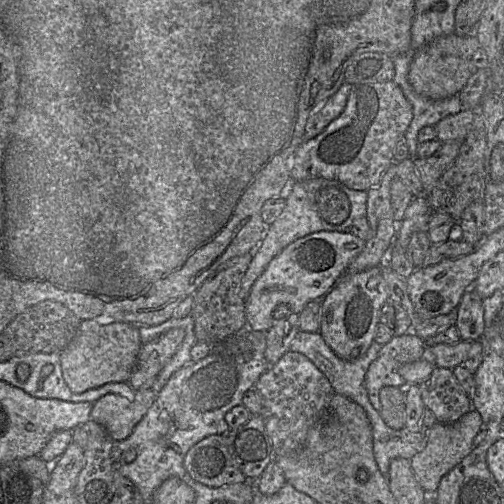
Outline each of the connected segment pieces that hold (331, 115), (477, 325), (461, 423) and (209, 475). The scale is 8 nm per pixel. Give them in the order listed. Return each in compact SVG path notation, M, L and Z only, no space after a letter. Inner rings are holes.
M344 82L339 90L325 102L312 120L307 123L305 141L320 134L331 121L343 112L352 87L351 84Z
M468 288L457 307L457 322L462 340L479 340L485 330L483 300L474 288Z
M475 409L470 410L453 423L437 422L426 435L427 444L423 451L414 455L411 466L420 486L429 495L434 495L441 479L453 467L459 464L473 450L473 441L484 427L481 415Z
M225 434L210 435L193 445L183 466L193 480L209 487L247 481L229 452Z

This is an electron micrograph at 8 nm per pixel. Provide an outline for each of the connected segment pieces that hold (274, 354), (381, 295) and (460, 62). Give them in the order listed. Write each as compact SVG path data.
M299 314L276 321L265 332L265 358L269 366L274 366L283 355L290 351L290 344L299 330Z
M385 261L380 266L357 273L344 273L332 289L321 300L321 326L319 333L335 354L347 361L361 358L374 341L375 330L380 322L380 310L389 300L387 282L384 279L383 268Z
M453 33L438 37L415 54L409 67L408 82L417 94L433 100L459 94L475 71L472 57L479 47L474 34L459 36Z

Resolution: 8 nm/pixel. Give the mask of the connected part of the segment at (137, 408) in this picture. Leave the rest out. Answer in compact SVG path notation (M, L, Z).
M153 389L137 390L132 397L109 393L93 405L91 419L101 424L114 441L128 438L157 398Z

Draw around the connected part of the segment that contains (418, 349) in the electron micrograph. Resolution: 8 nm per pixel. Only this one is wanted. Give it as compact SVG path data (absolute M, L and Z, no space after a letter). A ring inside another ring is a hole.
M416 334L393 336L382 346L378 357L369 365L365 374L365 388L369 401L379 413L382 409L380 391L383 387L397 386L406 389L411 385L399 374L399 367L427 355L426 343Z

